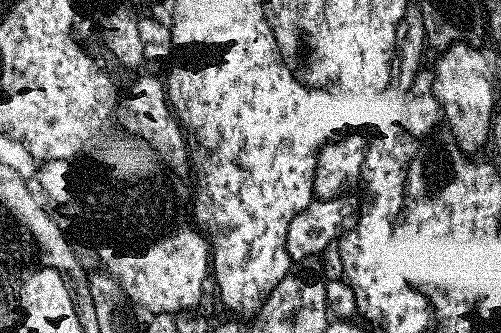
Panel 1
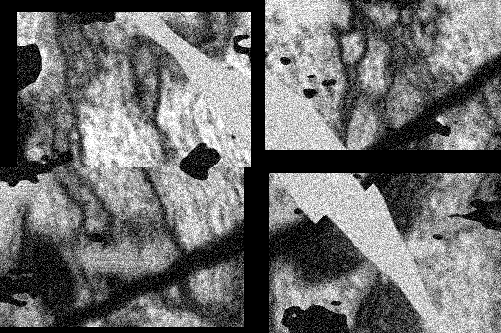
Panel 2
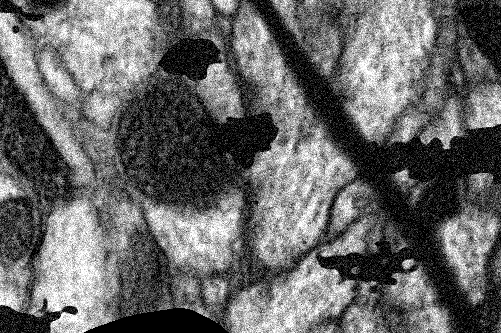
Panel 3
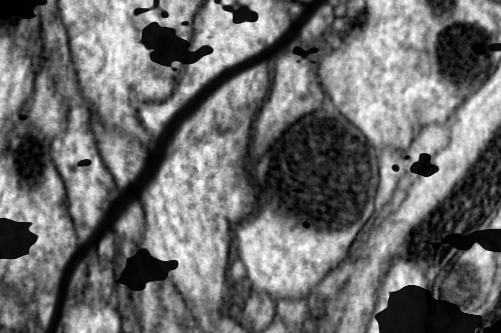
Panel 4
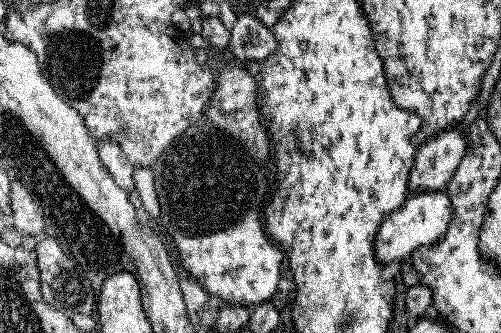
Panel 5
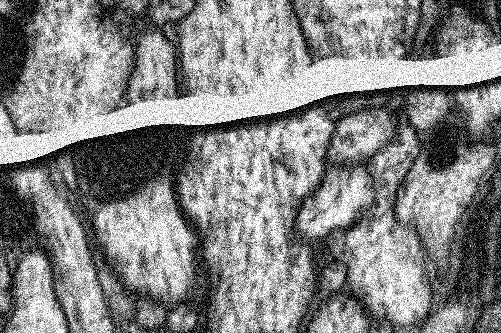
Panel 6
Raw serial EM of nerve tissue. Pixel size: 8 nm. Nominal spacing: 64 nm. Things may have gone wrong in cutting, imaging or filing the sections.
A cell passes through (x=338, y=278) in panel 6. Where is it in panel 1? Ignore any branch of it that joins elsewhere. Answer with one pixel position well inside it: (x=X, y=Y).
(x=341, y=298)

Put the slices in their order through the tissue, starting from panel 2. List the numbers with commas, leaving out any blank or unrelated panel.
2, 3, 1, 4, 5, 6

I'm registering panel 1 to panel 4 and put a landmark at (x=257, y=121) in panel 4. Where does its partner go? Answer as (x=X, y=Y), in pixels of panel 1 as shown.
(x=180, y=138)

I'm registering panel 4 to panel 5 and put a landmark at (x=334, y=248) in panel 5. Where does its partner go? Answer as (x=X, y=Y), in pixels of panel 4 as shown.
(x=180, y=218)

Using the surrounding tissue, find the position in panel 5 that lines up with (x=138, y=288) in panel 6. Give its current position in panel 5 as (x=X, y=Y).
(x=221, y=291)

